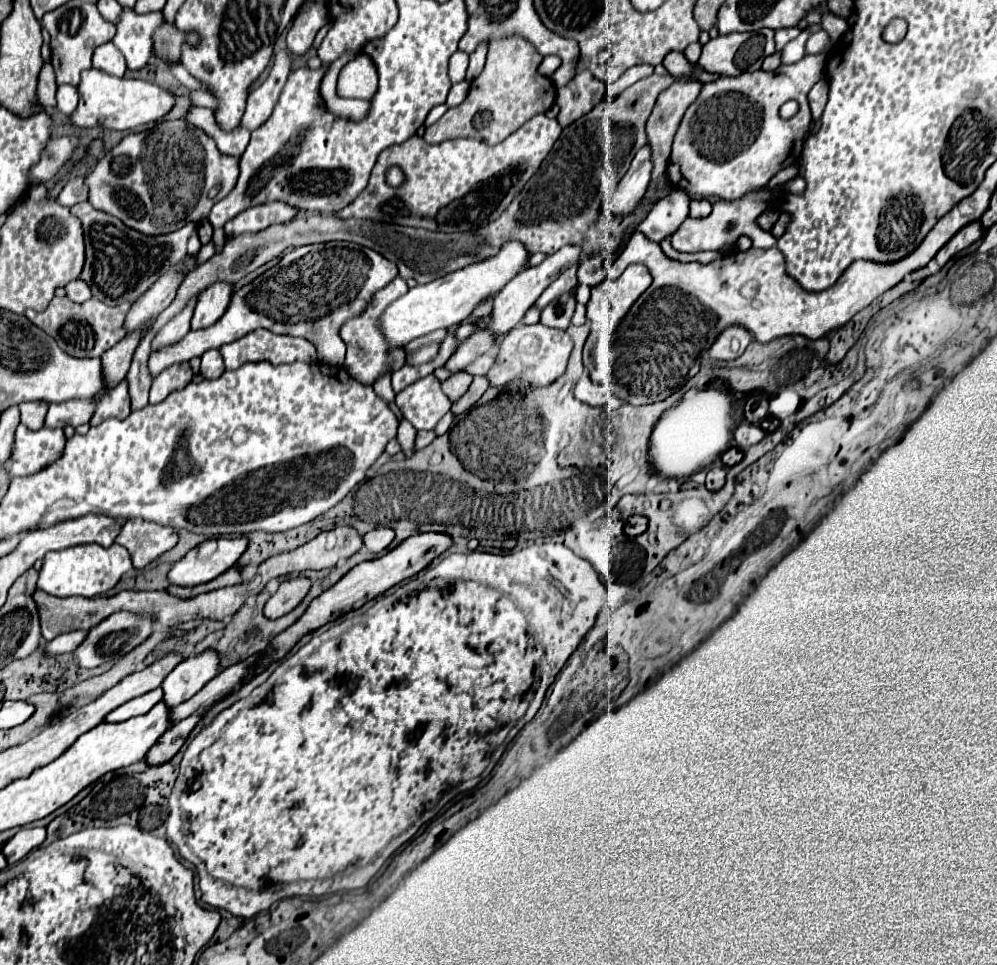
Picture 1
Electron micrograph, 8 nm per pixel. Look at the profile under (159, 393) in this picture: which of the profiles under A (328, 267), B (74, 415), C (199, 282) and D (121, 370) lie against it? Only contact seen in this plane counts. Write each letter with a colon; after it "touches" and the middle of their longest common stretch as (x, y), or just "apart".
A: touches (169, 367)
B: apart
C: touches (149, 390)
D: apart

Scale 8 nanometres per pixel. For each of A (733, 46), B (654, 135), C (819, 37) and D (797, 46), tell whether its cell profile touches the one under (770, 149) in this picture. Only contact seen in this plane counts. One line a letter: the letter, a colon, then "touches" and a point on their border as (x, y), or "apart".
A: touches (733, 76)
B: touches (678, 127)
C: touches (815, 54)
D: touches (794, 61)

